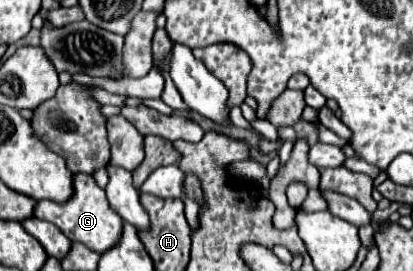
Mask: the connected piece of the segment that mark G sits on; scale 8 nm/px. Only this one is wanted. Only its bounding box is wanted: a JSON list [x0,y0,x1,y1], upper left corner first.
[34,173,122,253]

